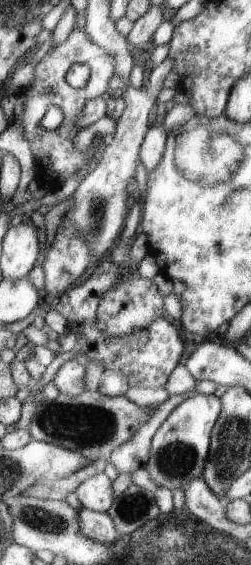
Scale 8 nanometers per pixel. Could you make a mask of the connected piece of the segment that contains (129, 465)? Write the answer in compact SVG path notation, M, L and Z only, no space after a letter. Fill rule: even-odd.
M197 385L193 390L169 396L167 400L157 405L153 415L147 418L121 445L118 445L108 455L108 463L112 463L117 473L133 472L146 463L149 455L150 439L159 425L182 401L197 393Z

